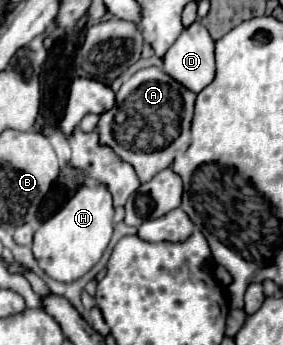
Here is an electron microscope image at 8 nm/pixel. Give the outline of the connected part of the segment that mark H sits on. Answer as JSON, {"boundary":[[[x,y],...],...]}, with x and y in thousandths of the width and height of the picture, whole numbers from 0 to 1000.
{"boundary":[[[360,533],[283,539],[269,568],[247,574],[198,626],[163,638],[127,667],[113,730],[134,771],[205,817],[261,817],[297,794],[311,794],[325,771],[360,748],[396,690],[396,661],[403,661],[396,626],[403,626],[403,597],[389,580],[389,557],[375,557]]]}

